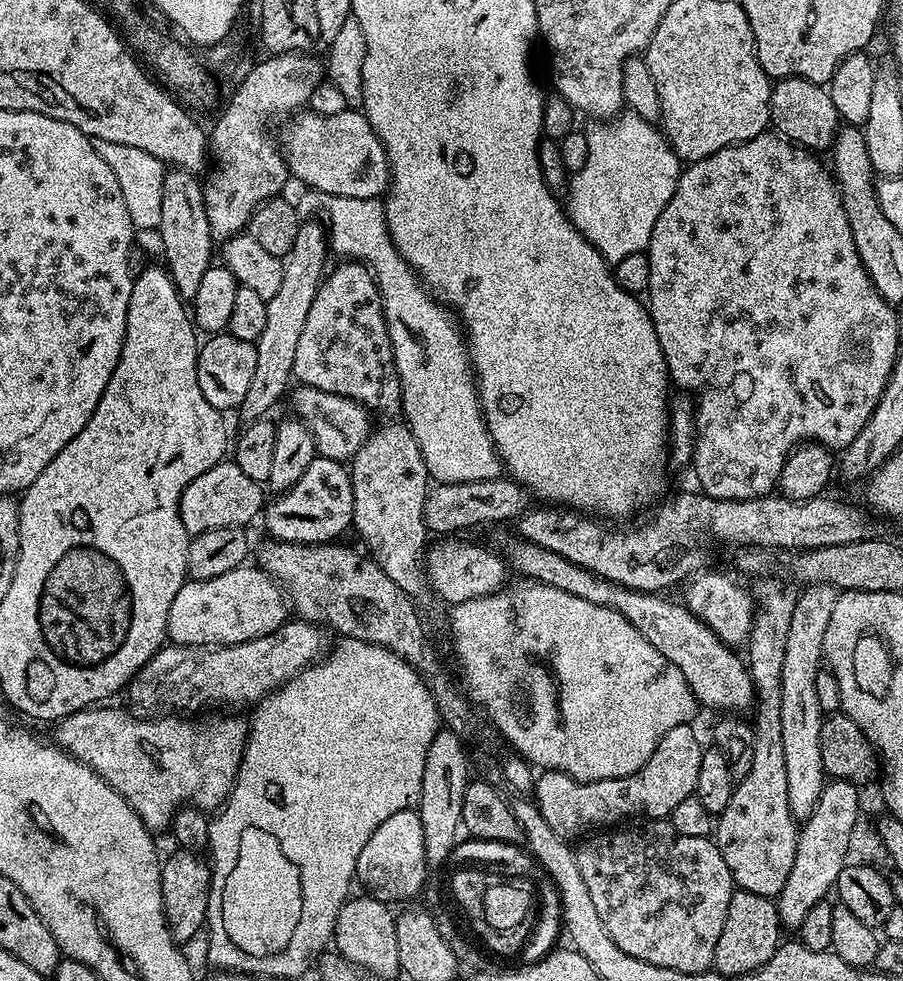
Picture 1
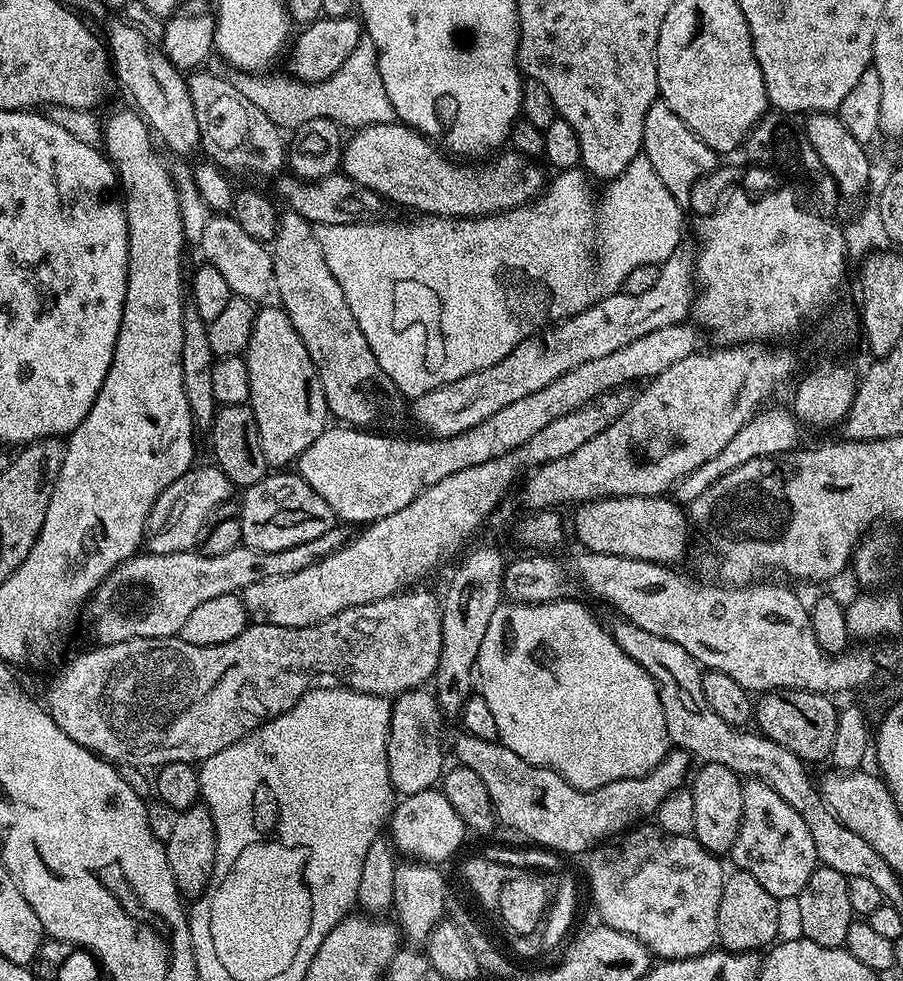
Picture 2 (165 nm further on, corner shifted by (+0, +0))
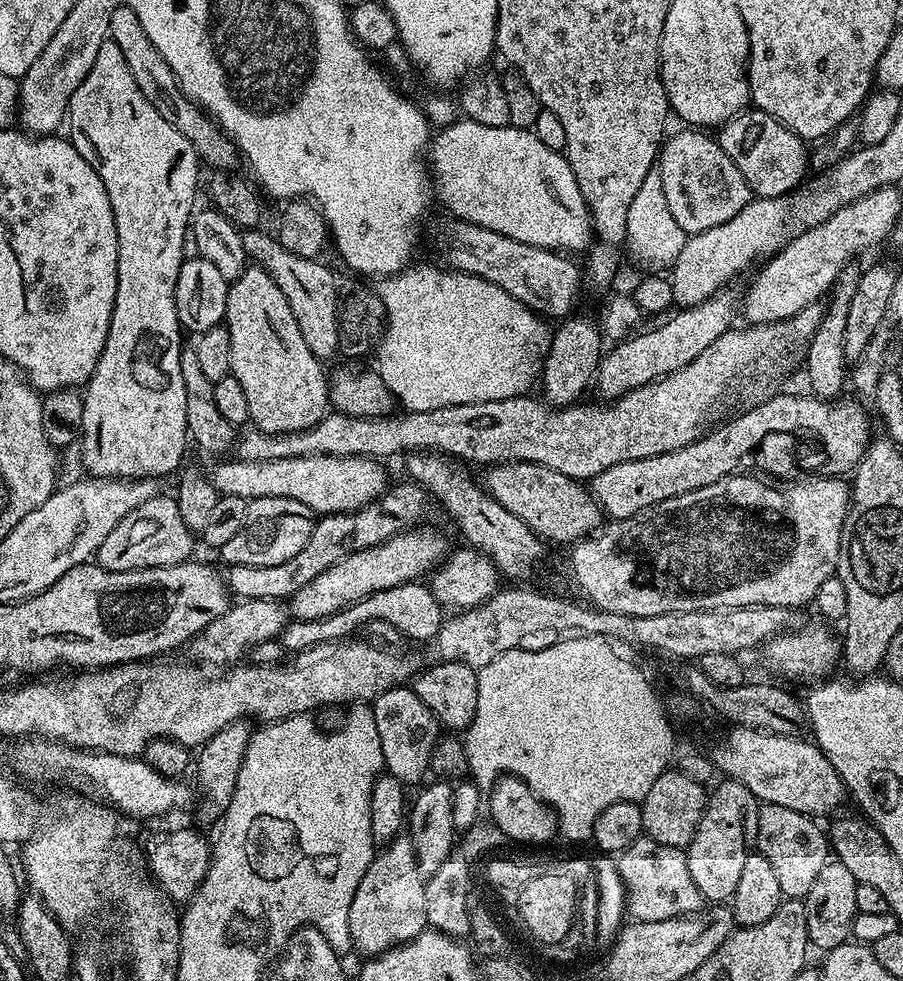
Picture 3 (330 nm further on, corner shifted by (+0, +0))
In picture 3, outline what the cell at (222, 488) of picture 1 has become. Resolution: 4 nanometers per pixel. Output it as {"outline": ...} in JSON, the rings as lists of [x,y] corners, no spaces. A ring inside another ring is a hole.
{"outline":[[[157,495],[151,500],[142,502],[126,518],[106,534],[106,542],[96,551],[95,563],[111,572],[142,570],[143,568],[161,568],[185,563],[192,552],[193,533],[182,522],[175,499],[171,495]]]}

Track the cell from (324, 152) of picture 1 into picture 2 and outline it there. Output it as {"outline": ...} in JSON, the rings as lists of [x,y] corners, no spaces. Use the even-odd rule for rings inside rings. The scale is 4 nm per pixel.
{"outline":[[[393,122],[391,124],[375,124],[353,131],[347,137],[342,151],[342,172],[362,187],[374,190],[385,201],[393,200],[404,208],[413,208],[413,213],[430,216],[447,216],[449,218],[475,218],[491,216],[498,212],[509,212],[512,208],[520,208],[540,195],[546,187],[546,175],[539,168],[535,159],[528,159],[515,150],[504,150],[497,160],[489,159],[480,162],[477,168],[471,168],[471,163],[455,164],[443,156],[445,153],[427,136],[410,128],[406,124]]]}

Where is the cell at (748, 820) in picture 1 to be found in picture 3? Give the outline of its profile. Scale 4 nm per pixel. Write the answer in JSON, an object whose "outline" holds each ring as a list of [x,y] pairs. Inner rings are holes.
{"outline":[[[760,804],[754,848],[772,865],[784,898],[807,896],[810,886],[814,886],[814,878],[818,878],[822,866],[828,864],[830,859],[828,838],[825,829],[819,828],[816,824],[819,823],[813,817],[798,810],[786,810],[786,806]]]}

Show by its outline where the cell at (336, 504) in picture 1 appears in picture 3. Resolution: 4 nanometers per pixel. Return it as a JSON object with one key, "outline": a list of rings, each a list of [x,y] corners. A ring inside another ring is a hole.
{"outline":[[[258,498],[248,501],[246,522],[242,522],[242,530],[226,542],[226,546],[218,549],[218,556],[225,560],[225,565],[245,564],[246,566],[278,566],[278,562],[286,562],[306,546],[306,538],[314,530],[316,520],[314,513],[302,502],[294,502],[294,498]]]}

